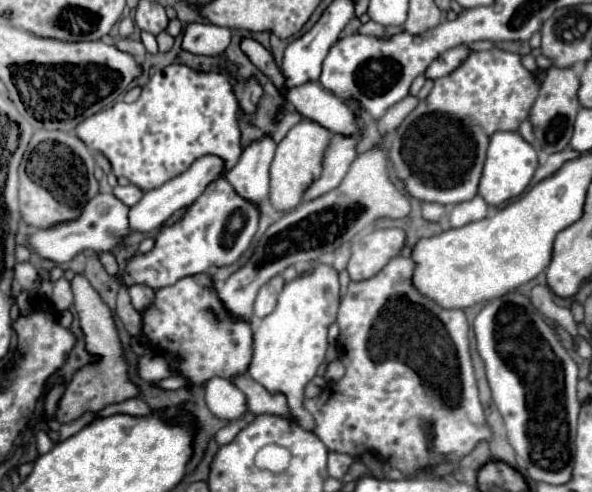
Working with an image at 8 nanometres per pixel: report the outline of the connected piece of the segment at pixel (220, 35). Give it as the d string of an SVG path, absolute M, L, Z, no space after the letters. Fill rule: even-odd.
M192 23L184 29L182 47L198 55L220 55L228 47L230 39L232 33L228 27Z

